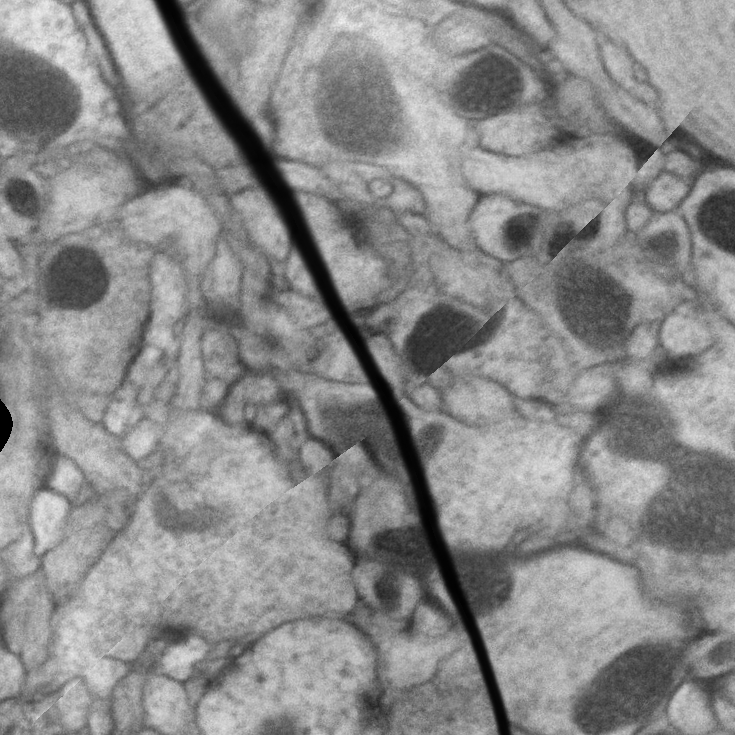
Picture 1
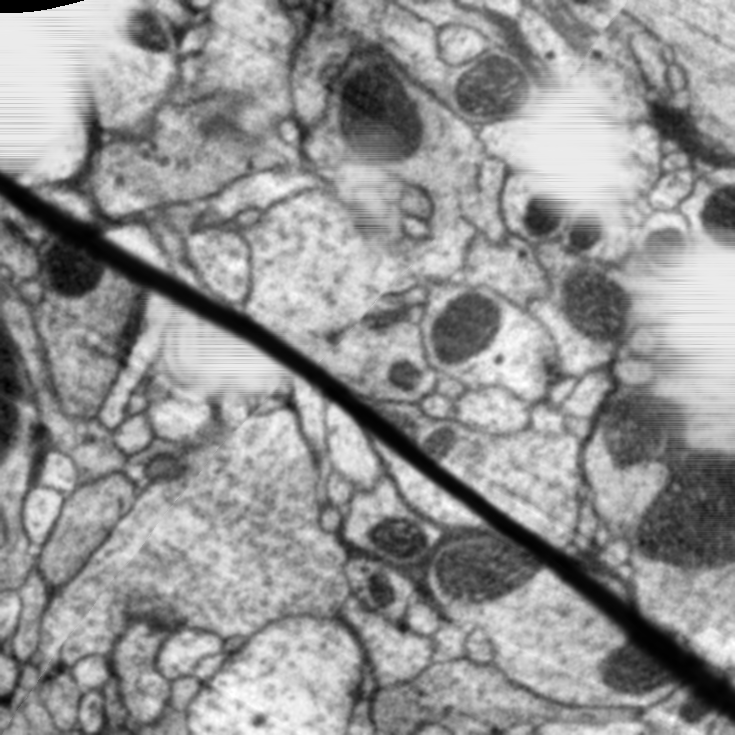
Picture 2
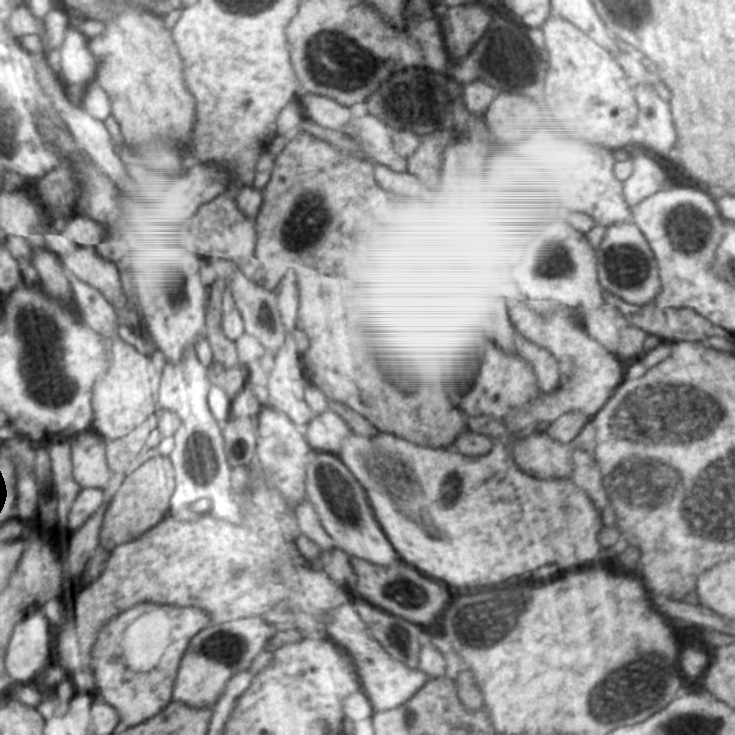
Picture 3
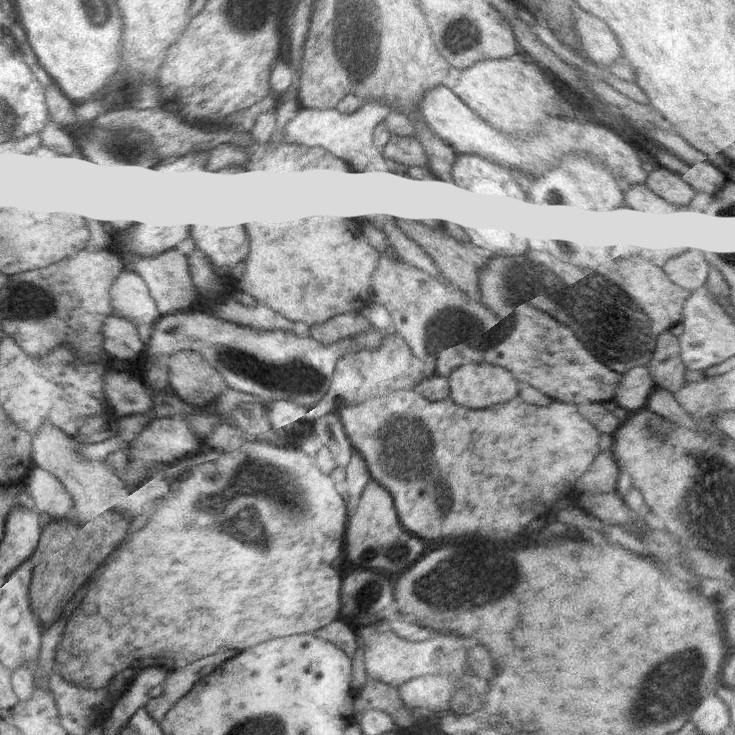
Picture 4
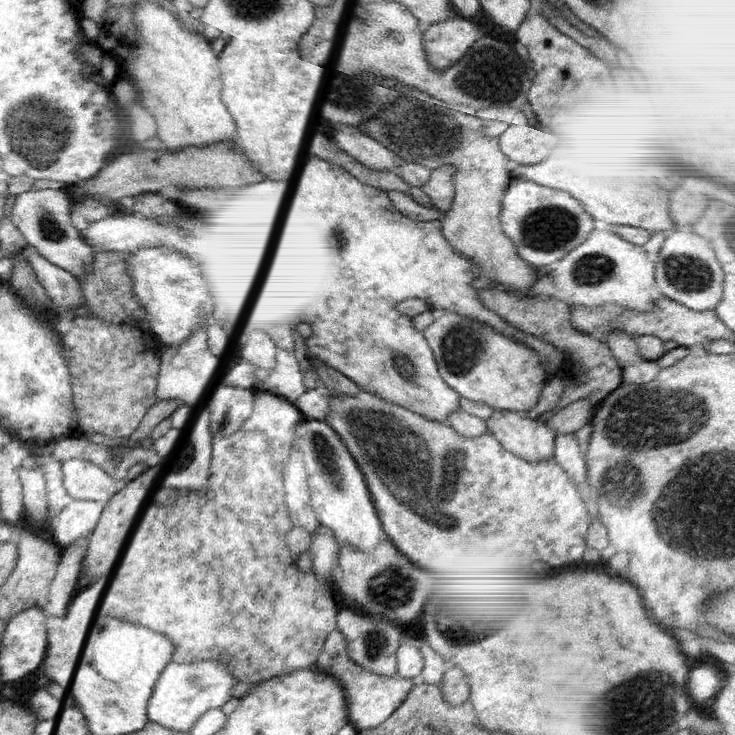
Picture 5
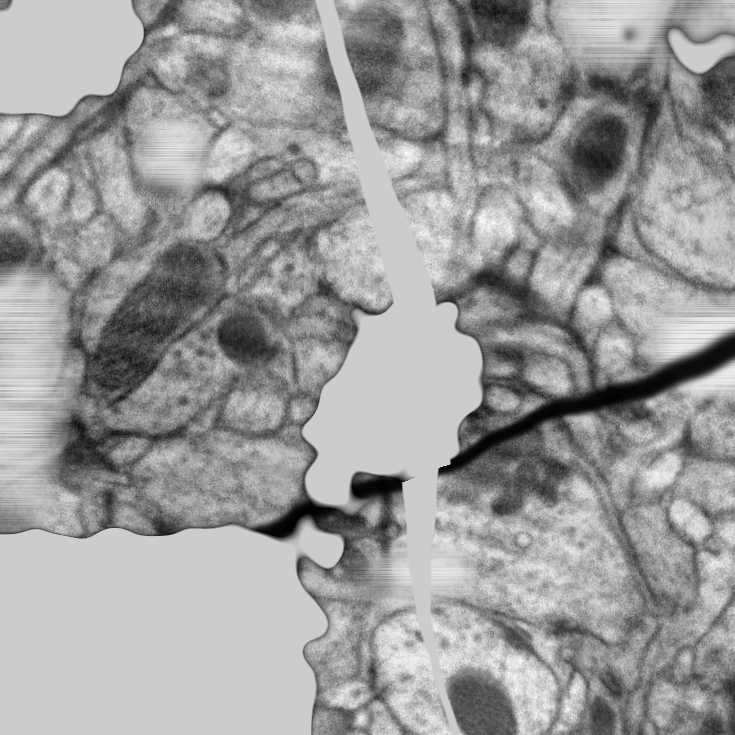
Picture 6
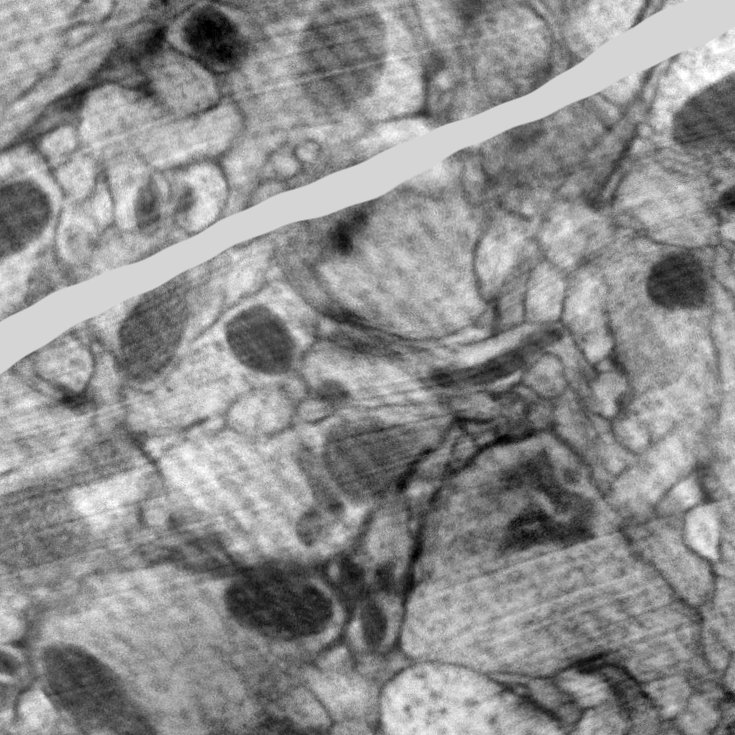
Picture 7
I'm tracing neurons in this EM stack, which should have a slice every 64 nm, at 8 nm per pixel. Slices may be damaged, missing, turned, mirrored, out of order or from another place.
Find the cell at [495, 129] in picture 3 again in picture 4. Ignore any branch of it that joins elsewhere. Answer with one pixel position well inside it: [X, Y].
[503, 96]

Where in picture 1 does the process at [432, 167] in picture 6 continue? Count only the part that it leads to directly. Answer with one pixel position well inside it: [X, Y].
[475, 280]

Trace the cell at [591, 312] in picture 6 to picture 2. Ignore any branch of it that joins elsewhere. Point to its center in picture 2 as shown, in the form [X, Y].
[138, 365]

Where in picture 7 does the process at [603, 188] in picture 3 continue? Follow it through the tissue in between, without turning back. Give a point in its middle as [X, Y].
[108, 118]

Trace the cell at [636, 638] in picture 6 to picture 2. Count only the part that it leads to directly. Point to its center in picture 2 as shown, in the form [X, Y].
[91, 673]

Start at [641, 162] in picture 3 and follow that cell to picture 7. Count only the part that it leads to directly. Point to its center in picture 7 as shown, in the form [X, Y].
[78, 178]

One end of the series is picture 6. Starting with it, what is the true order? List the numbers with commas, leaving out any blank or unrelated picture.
6, 4, 7, 1, 2, 5, 3

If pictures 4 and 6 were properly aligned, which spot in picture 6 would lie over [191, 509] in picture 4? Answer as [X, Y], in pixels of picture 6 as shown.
[573, 479]

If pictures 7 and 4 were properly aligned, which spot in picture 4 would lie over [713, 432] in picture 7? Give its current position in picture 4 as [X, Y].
[10, 421]

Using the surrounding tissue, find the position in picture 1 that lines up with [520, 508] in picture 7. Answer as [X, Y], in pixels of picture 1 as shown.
[224, 496]

